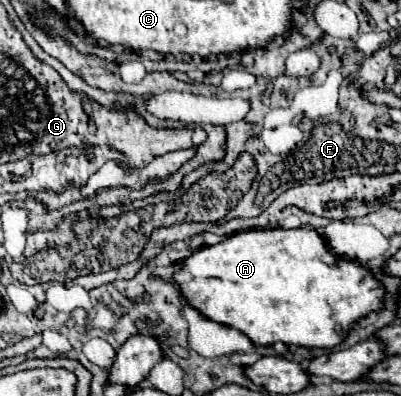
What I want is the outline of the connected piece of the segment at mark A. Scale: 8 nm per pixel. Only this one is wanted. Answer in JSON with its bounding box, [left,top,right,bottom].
[173,228,385,348]

